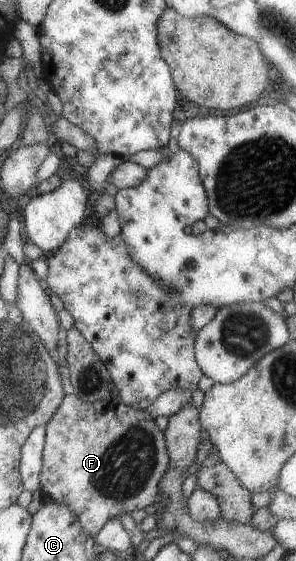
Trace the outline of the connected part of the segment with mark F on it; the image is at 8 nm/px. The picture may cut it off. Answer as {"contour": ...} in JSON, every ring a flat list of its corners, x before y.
{"contour":[[66,391,44,428,40,493,47,500,68,507,81,529,92,539,108,519,144,509,155,502,157,482,167,467,168,453,164,432,155,425,154,418,147,410,133,409,121,401,114,401,104,412,98,412,93,410,92,404]]}

